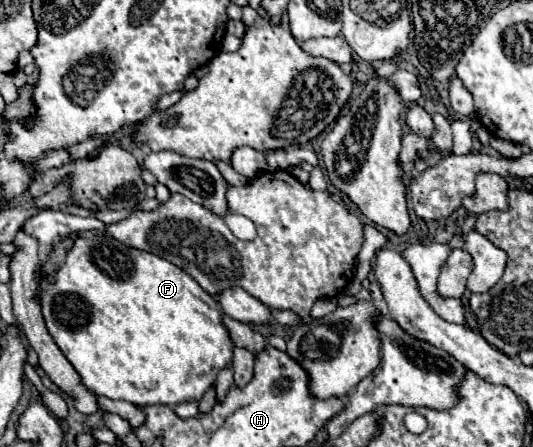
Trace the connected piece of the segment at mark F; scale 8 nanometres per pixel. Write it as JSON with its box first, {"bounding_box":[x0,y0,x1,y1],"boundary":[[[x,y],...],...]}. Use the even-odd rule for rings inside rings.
{"bounding_box":[40,234,232,406],"boundary":[[[86,234],[74,236],[74,244],[72,244],[72,248],[68,248],[64,264],[52,276],[42,278],[42,282],[40,282],[40,304],[42,304],[42,316],[46,318],[48,332],[54,338],[56,346],[62,350],[62,354],[68,358],[68,362],[74,366],[74,370],[80,374],[82,384],[92,394],[98,394],[98,396],[106,396],[112,400],[126,400],[126,402],[132,402],[138,406],[152,406],[152,404],[174,406],[174,404],[188,402],[188,400],[200,400],[202,394],[206,392],[206,388],[216,382],[218,370],[232,362],[232,340],[228,336],[228,330],[220,322],[220,310],[216,310],[216,300],[210,294],[206,294],[198,286],[198,282],[194,278],[190,278],[184,270],[180,270],[178,266],[174,266],[168,260],[158,258],[150,252],[128,248],[108,234],[100,234],[100,236],[92,236],[92,238]]]}

